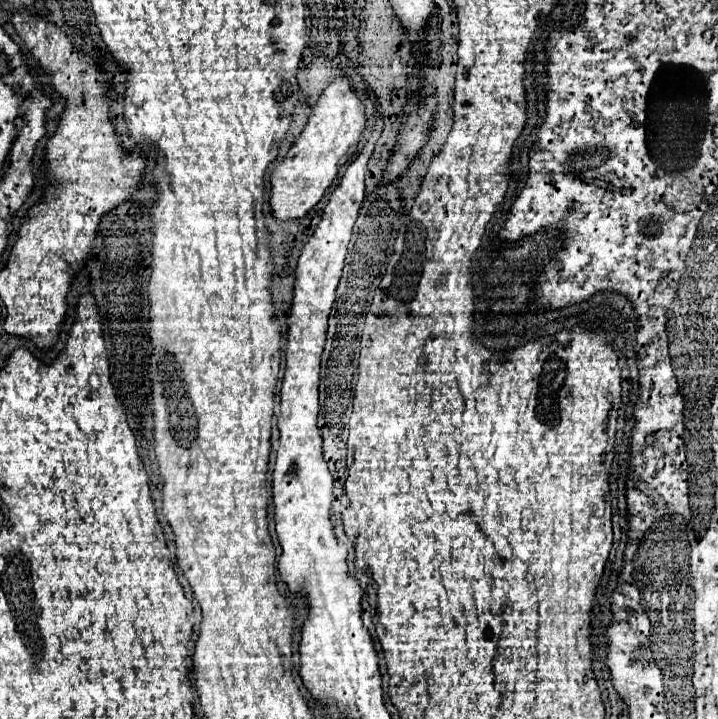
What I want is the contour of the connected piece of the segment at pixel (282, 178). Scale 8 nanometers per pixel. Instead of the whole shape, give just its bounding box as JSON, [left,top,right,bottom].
[270,77,366,221]

